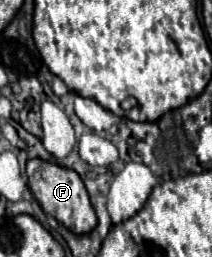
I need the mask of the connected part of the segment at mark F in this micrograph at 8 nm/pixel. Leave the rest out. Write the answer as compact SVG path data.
M34 158L26 164L26 176L28 176L30 192L34 194L36 202L42 206L42 210L48 216L54 216L60 224L64 224L70 232L74 232L78 236L90 234L96 228L96 224L98 224L96 212L90 204L90 198L88 198L88 192L84 188L82 178L74 170L68 170L68 168L58 166L58 164L44 162L40 158Z

